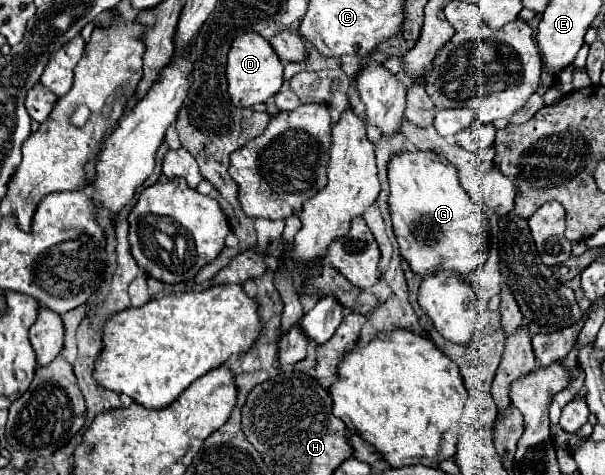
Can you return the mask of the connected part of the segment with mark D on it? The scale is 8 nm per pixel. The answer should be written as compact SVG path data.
M243 33L231 43L227 59L227 83L229 97L235 107L251 107L255 103L267 103L283 85L283 65L271 45L259 33Z

